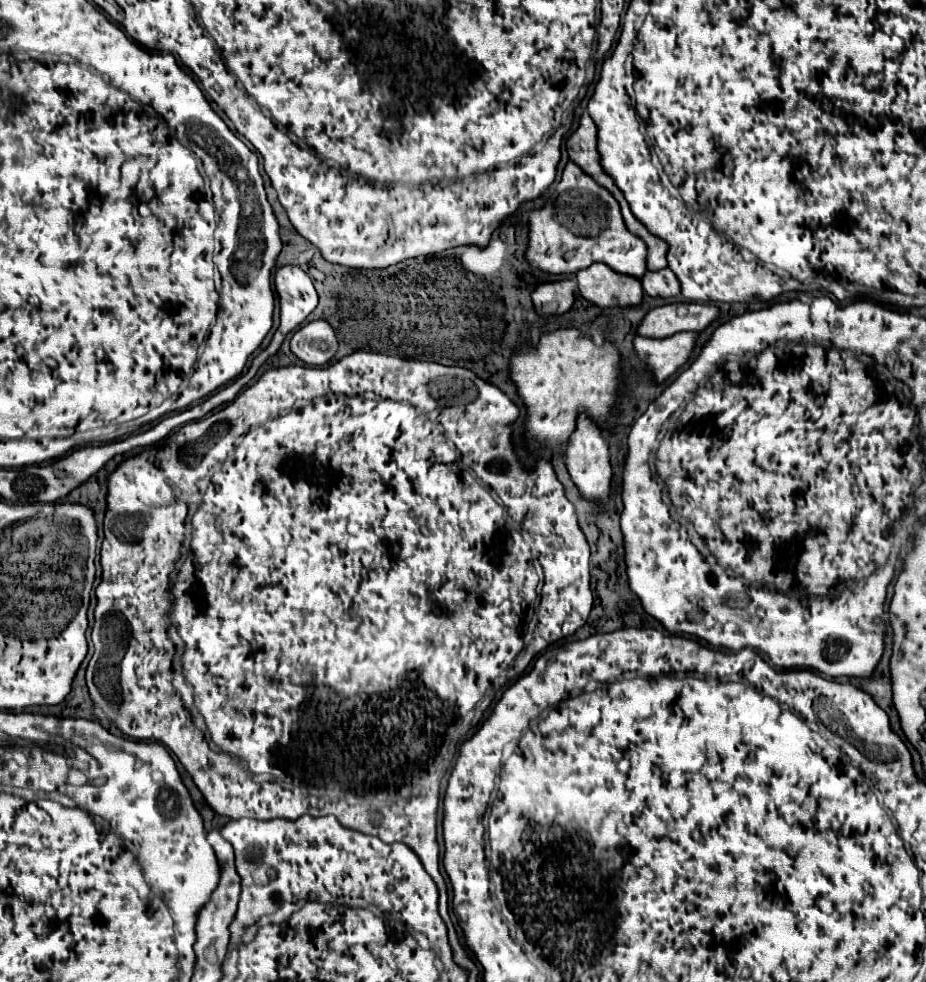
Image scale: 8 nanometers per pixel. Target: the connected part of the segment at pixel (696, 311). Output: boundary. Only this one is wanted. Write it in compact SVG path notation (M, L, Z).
M673 302L653 308L637 332L651 338L667 338L677 332L701 332L719 318L721 310L713 304L695 302Z

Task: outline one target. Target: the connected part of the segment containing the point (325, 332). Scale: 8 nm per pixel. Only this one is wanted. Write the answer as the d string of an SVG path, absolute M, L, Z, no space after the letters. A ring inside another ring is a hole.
M313 320L291 338L291 352L311 366L325 366L339 350L335 330L327 320Z

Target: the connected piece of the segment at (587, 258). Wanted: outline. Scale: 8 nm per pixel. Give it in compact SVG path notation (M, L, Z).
M567 162L559 184L555 184L555 196L543 210L531 212L529 218L533 218L533 230L529 230L527 260L543 272L573 276L593 262L603 262L617 272L637 278L647 272L647 244L629 232L613 194L575 162Z

